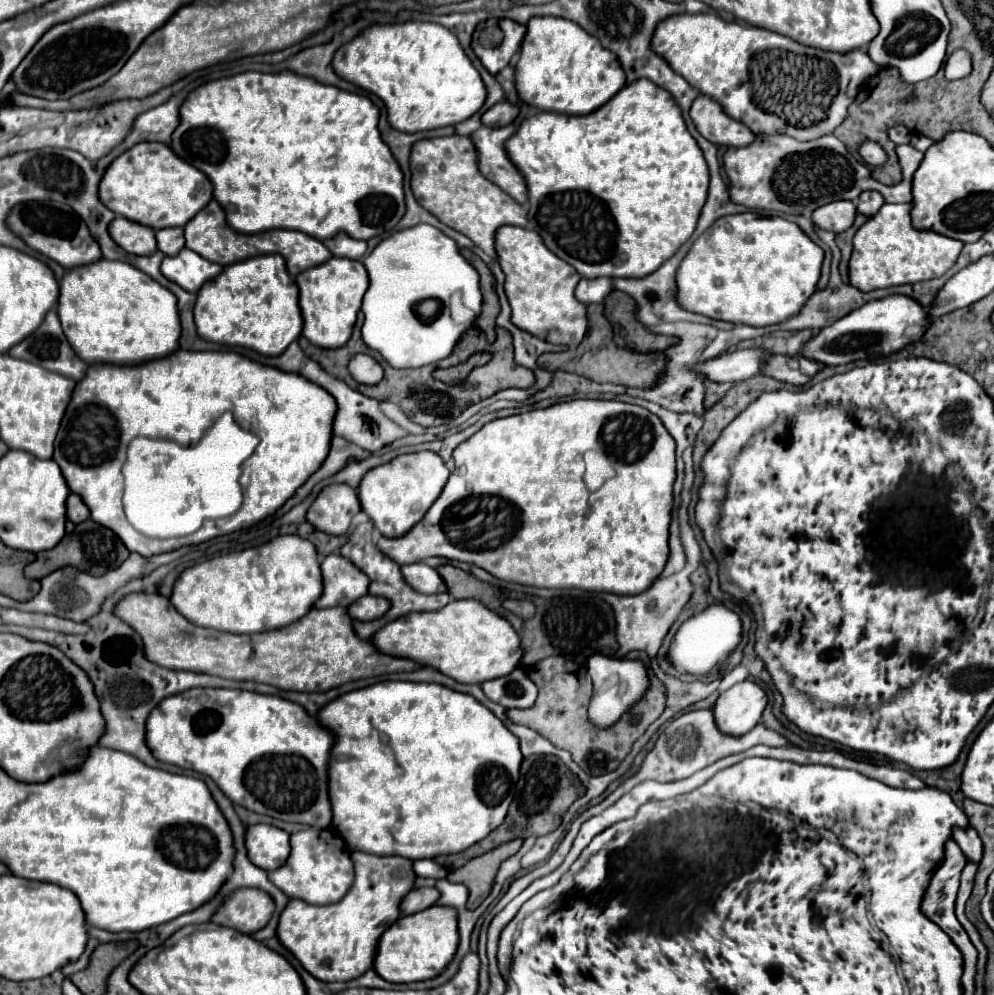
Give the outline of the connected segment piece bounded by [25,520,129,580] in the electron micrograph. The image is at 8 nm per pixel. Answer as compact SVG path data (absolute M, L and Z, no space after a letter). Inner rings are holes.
M85 520L85 522L77 524L75 532L67 534L55 548L37 554L37 560L31 562L25 568L25 576L31 578L31 580L41 580L49 572L53 572L57 568L63 568L63 566L75 566L83 572L93 574L93 576L103 576L105 572L109 572L113 568L119 568L127 558L129 558L129 550L109 528L105 528L101 524L95 524L93 520Z

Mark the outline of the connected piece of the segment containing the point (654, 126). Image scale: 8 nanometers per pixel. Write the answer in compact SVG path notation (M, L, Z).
M645 78L637 80L633 84L627 84L607 104L603 104L601 108L597 108L595 112L585 114L585 116L567 116L567 114L555 114L555 112L533 114L523 120L517 134L513 134L505 146L507 146L509 158L523 174L527 188L529 188L527 228L535 230L543 238L545 246L555 256L559 256L561 260L571 264L583 278L601 278L601 276L641 278L641 276L647 276L649 272L655 272L665 260L669 260L677 252L677 248L683 242L687 242L691 238L691 234L695 230L695 222L699 220L699 214L707 202L705 192L709 190L709 170L707 170L703 152L701 152L701 148L697 148L697 142L693 140L693 136L689 136L687 126L681 116L681 110L677 108L671 94Z

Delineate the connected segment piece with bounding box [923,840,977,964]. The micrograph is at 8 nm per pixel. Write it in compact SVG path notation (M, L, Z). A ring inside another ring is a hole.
M949 840L947 846L945 846L945 858L943 858L941 866L937 868L937 872L933 874L933 880L931 880L929 888L927 888L927 894L925 894L925 900L923 900L923 912L951 936L951 940L953 940L953 942L957 944L957 948L963 952L965 964L977 964L977 948L973 946L973 942L969 940L967 932L963 930L963 926L959 924L959 920L957 920L957 916L955 916L957 884L959 884L959 880L961 880L961 868L965 868L965 864L967 864L967 858L963 856L961 848L955 844L955 840Z

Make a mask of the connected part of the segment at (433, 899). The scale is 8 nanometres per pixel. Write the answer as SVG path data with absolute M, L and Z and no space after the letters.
M415 888L401 902L401 914L415 914L437 904L437 888Z

